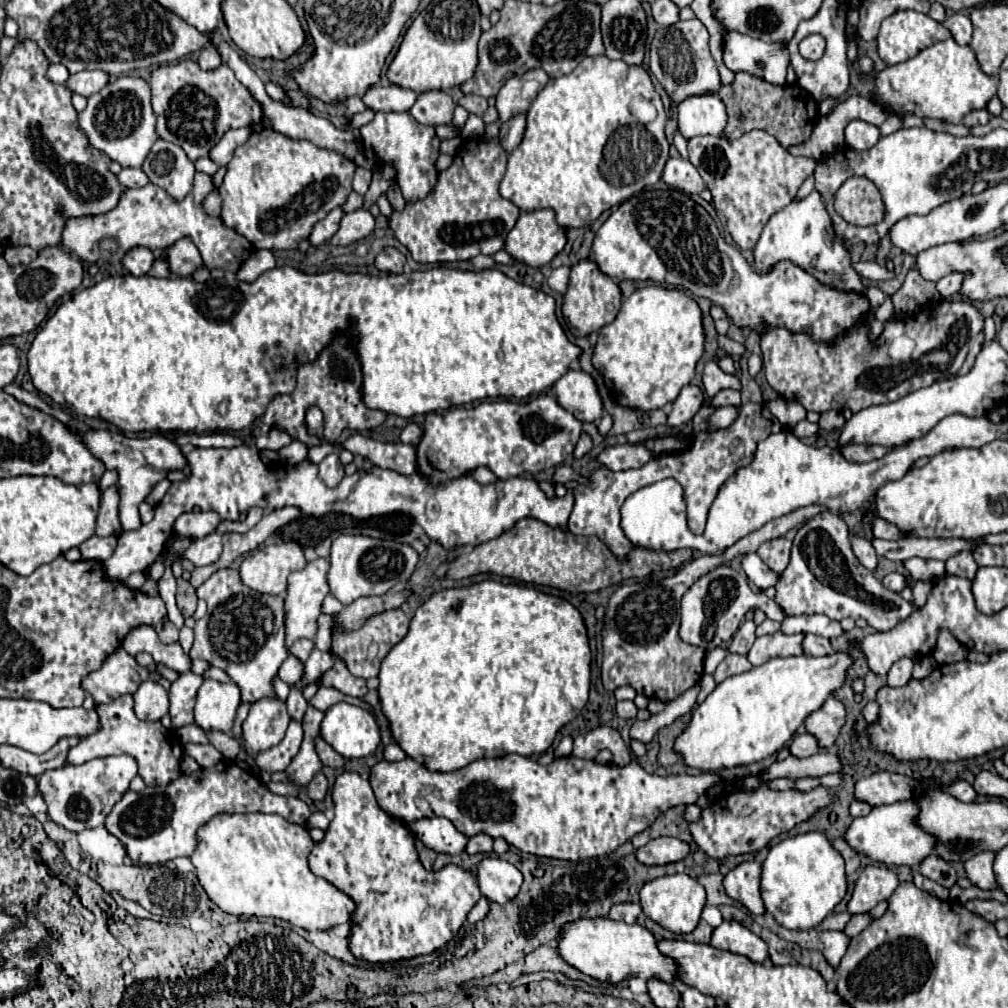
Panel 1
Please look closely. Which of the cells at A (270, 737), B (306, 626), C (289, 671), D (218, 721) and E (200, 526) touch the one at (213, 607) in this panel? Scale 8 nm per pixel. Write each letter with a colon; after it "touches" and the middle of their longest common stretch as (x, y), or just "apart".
A: touches (262, 697)
B: touches (284, 624)
C: touches (281, 664)
D: touches (238, 688)
E: apart

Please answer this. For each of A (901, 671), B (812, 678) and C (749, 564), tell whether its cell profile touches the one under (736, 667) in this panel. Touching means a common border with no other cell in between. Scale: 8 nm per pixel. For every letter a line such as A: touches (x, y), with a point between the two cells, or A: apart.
A: apart
B: touches (734, 675)
C: apart

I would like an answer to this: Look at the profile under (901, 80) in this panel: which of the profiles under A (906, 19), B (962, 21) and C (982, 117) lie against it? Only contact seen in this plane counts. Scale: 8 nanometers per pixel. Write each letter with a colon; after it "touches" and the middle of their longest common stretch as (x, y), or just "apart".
A: touches (919, 52)
B: touches (957, 42)
C: touches (972, 110)

